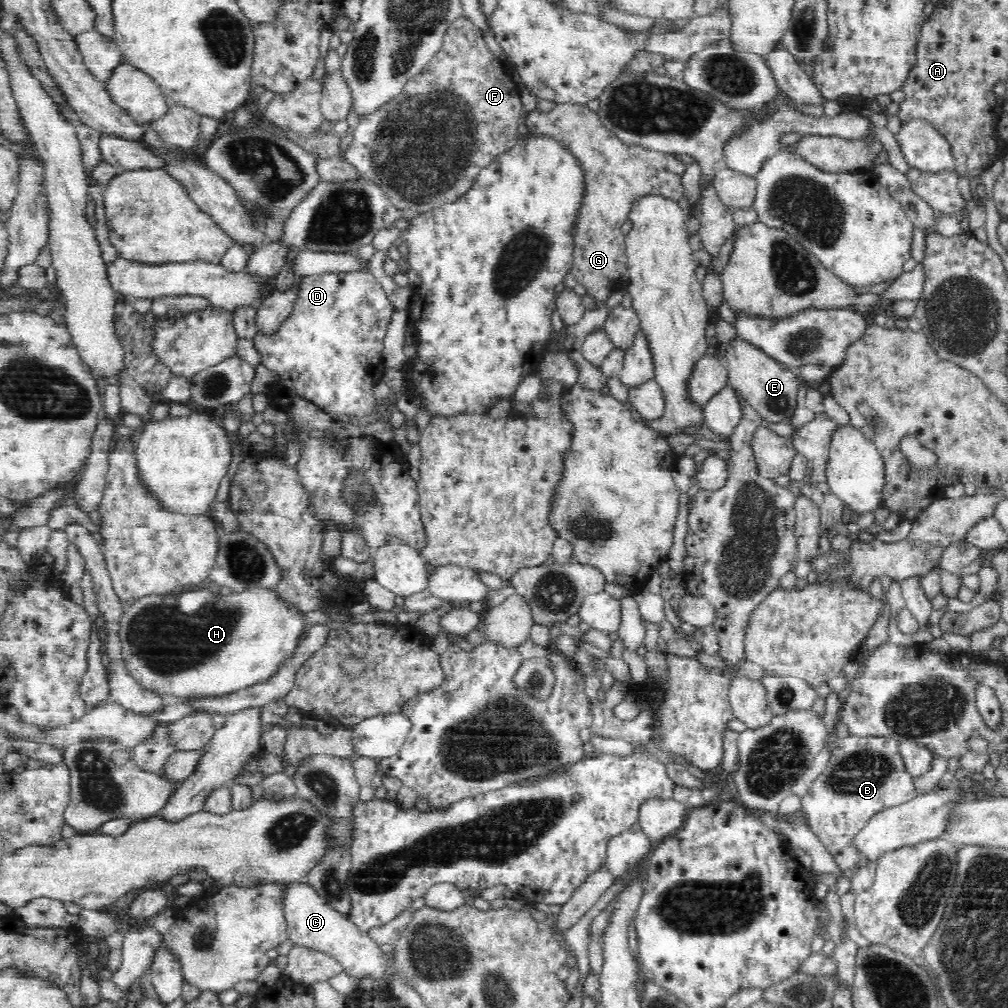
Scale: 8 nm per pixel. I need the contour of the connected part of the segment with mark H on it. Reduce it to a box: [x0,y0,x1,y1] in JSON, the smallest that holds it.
[117,588,306,702]

